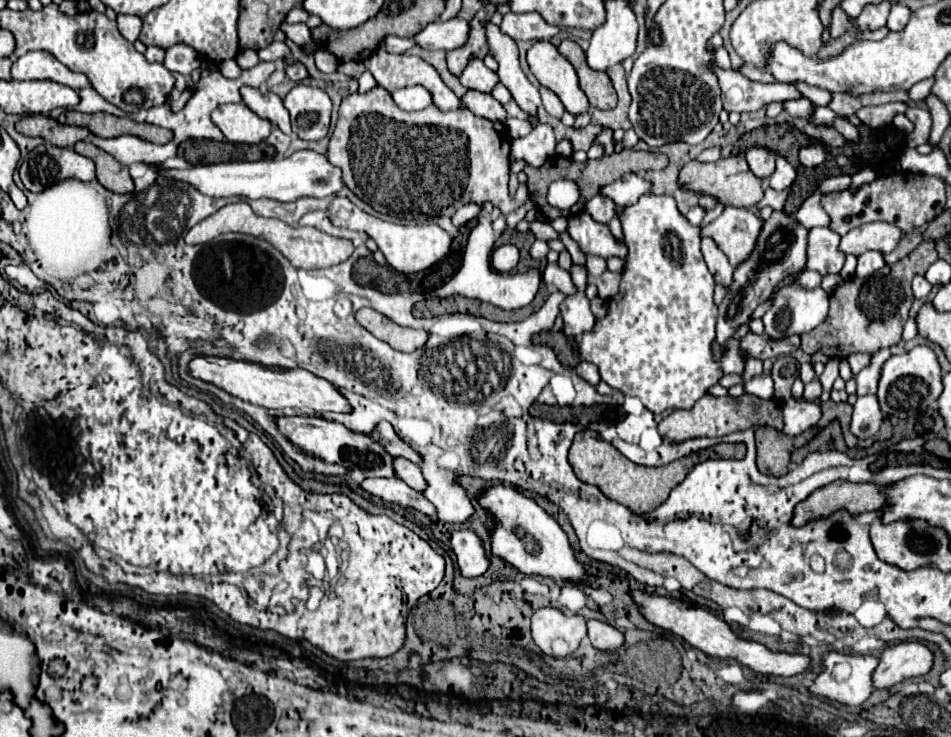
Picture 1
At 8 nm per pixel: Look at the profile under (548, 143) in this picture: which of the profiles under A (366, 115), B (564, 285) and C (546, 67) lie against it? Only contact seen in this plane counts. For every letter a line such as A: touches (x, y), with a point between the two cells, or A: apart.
A: touches (510, 151)
B: apart
C: apart

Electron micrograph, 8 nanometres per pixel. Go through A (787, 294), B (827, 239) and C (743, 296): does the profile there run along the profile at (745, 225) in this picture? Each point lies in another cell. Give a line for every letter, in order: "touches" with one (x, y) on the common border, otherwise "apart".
A: apart
B: apart
C: touches (752, 247)

